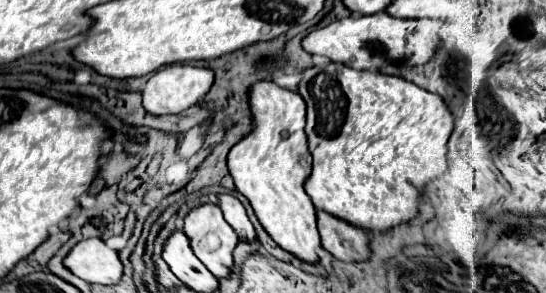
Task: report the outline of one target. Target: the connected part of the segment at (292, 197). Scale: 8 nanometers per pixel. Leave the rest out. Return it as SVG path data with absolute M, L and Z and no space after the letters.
M273 80L255 82L247 92L253 128L227 154L227 166L235 186L245 194L271 238L305 262L319 260L319 234L315 206L303 182L311 174L311 154L305 136L305 102L297 92L281 88Z

